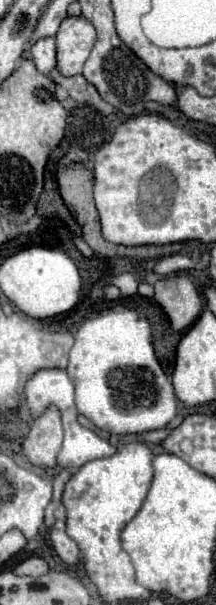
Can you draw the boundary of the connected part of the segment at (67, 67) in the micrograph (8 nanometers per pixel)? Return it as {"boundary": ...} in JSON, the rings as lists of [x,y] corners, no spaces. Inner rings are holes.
{"boundary":[[[82,16],[64,18],[58,34],[58,70],[64,76],[82,74],[84,62],[88,60],[96,42],[96,28]]]}

